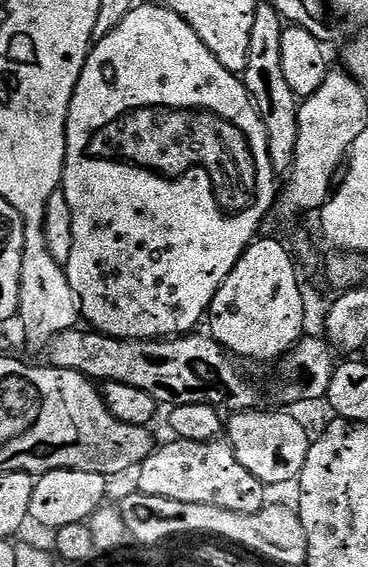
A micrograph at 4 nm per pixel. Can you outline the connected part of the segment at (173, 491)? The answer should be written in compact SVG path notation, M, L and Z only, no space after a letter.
M170 440L163 447L152 449L151 455L140 462L138 493L165 496L189 504L211 504L229 512L255 514L263 509L265 487L237 460L231 443L226 440L198 442L197 440Z

